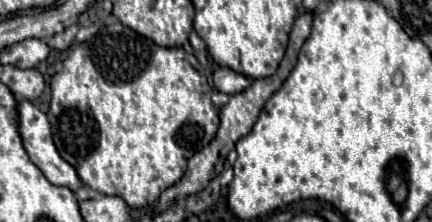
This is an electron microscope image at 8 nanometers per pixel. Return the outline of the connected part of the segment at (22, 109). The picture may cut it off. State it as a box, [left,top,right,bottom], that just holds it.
[19,102,83,190]

